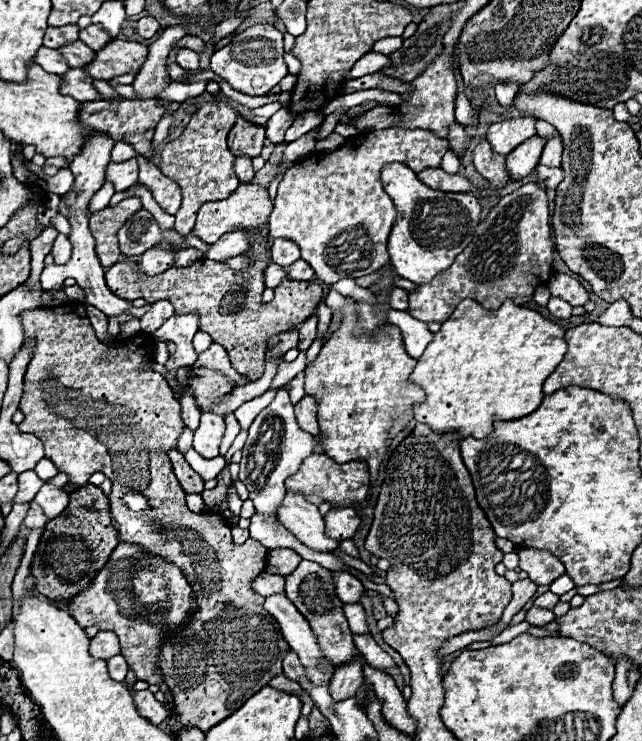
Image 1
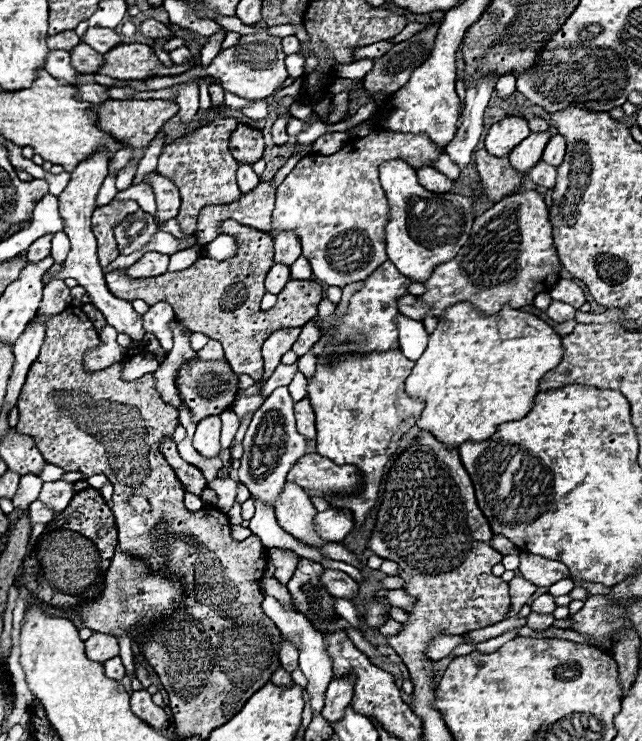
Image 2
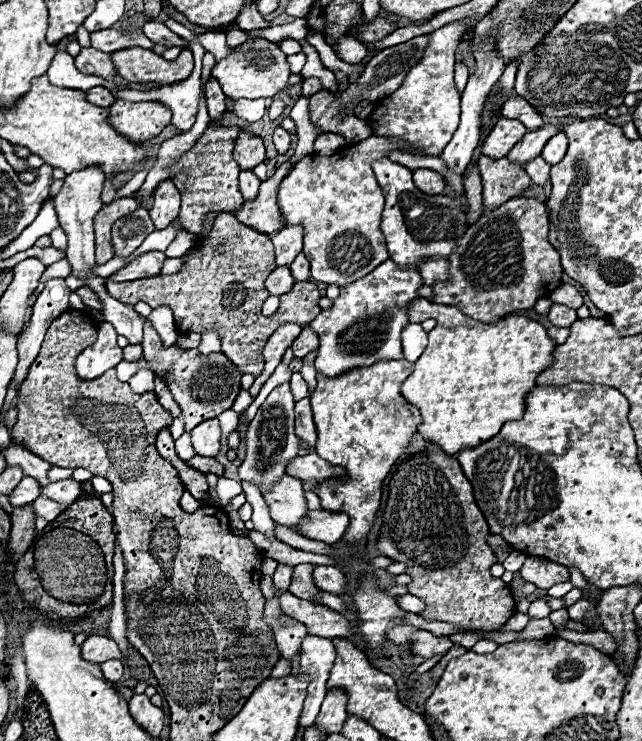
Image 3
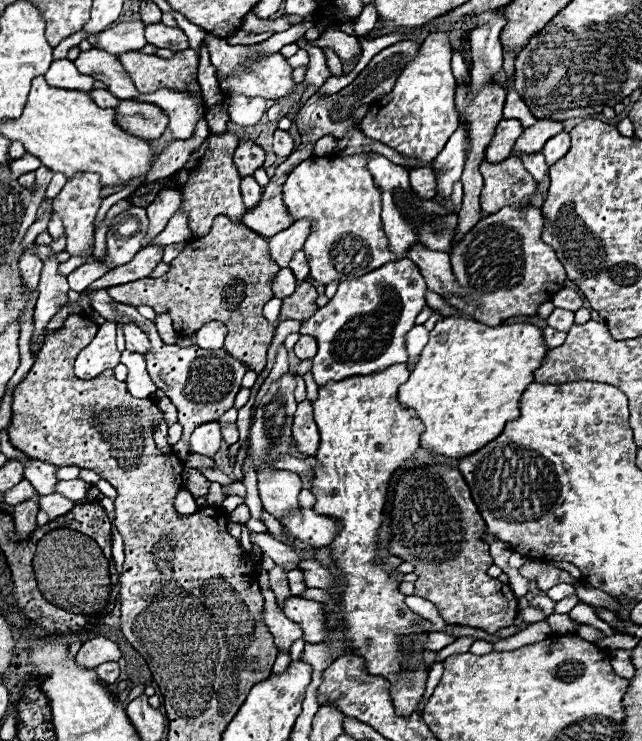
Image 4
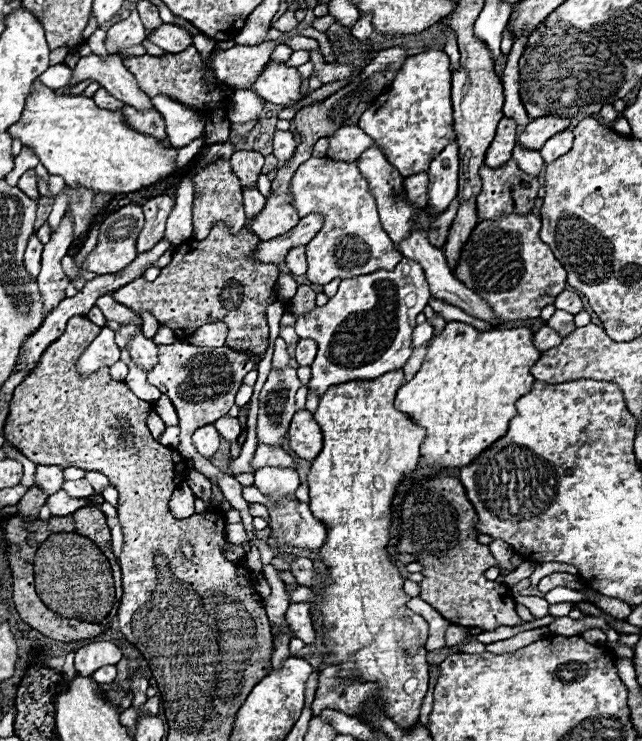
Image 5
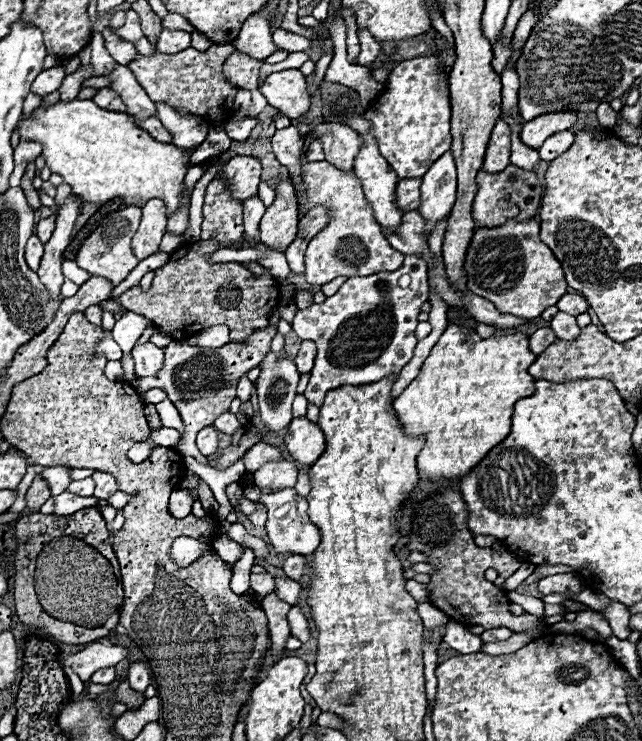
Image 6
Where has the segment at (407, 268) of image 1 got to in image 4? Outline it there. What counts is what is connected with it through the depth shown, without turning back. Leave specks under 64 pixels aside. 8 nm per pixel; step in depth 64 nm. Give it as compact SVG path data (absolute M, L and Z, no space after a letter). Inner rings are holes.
M372 154L372 158L368 160L368 170L372 172L376 188L380 188L382 192L382 226L390 250L396 254L396 258L398 260L408 258L408 252L414 244L422 244L428 250L436 252L450 252L458 226L458 214L452 212L454 210L452 200L438 200L438 198L422 200L410 188L408 170L398 164L392 164L382 154Z

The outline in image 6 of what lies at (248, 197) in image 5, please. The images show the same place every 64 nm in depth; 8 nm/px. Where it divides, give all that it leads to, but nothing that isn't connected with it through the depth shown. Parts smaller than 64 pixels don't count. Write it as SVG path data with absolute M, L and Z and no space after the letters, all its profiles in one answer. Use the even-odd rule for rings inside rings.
M252 196L244 200L244 226L246 226L246 236L250 246L256 246L260 242L260 236L256 232L256 224L260 222L260 216L264 216L266 206L258 196Z

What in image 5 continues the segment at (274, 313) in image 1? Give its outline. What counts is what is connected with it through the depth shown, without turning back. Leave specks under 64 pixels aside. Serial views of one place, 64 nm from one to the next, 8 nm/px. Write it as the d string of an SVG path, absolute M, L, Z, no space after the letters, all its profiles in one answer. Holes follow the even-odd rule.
M218 222L210 230L208 238L204 238L204 240L192 238L192 240L186 240L182 246L184 246L184 250L174 252L172 262L166 268L162 268L160 276L154 282L148 282L144 278L134 280L132 284L126 284L126 286L118 288L116 292L112 292L114 300L128 308L152 310L156 314L158 322L162 322L162 324L166 322L179 339L191 336L199 327L210 324L210 322L218 322L218 320L226 322L230 328L226 346L236 352L244 352L244 354L262 358L268 348L268 334L270 334L268 322L266 322L266 306L268 306L268 302L274 300L274 284L278 278L278 270L274 264L266 264L266 262L252 258L252 254L260 246L260 238L256 234L248 232L246 228L242 228L238 234L232 234L224 222ZM302 284L298 288L298 294L292 298L292 314L294 316L304 316L314 308L316 308L316 292L310 286Z

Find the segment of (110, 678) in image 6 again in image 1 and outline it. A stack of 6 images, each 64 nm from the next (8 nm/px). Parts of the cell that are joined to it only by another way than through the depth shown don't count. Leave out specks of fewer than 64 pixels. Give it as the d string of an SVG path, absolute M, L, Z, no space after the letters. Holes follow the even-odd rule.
M120 654L114 656L114 658L110 658L110 660L108 660L108 672L110 672L110 676L112 676L114 680L122 682L122 680L126 678L126 672L128 672L126 660L124 660Z

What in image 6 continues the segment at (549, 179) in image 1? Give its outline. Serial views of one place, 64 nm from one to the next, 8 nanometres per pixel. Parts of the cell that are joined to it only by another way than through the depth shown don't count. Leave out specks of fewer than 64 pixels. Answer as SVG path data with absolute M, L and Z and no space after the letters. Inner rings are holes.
M502 114L500 116L502 120L508 120L510 122L510 128L512 128L512 158L510 162L522 170L530 170L534 172L536 170L536 164L540 162L540 156L538 156L538 150L532 150L528 148L526 144L520 144L520 122L516 122L512 116L506 116Z

